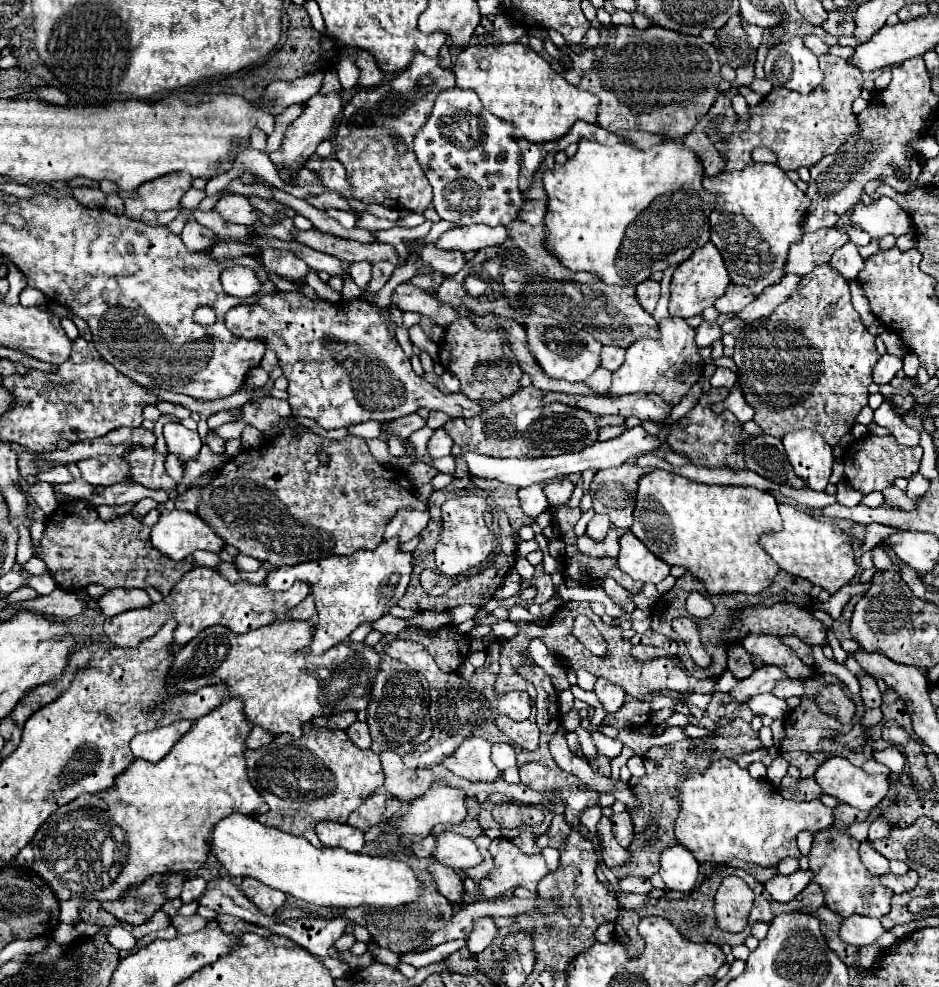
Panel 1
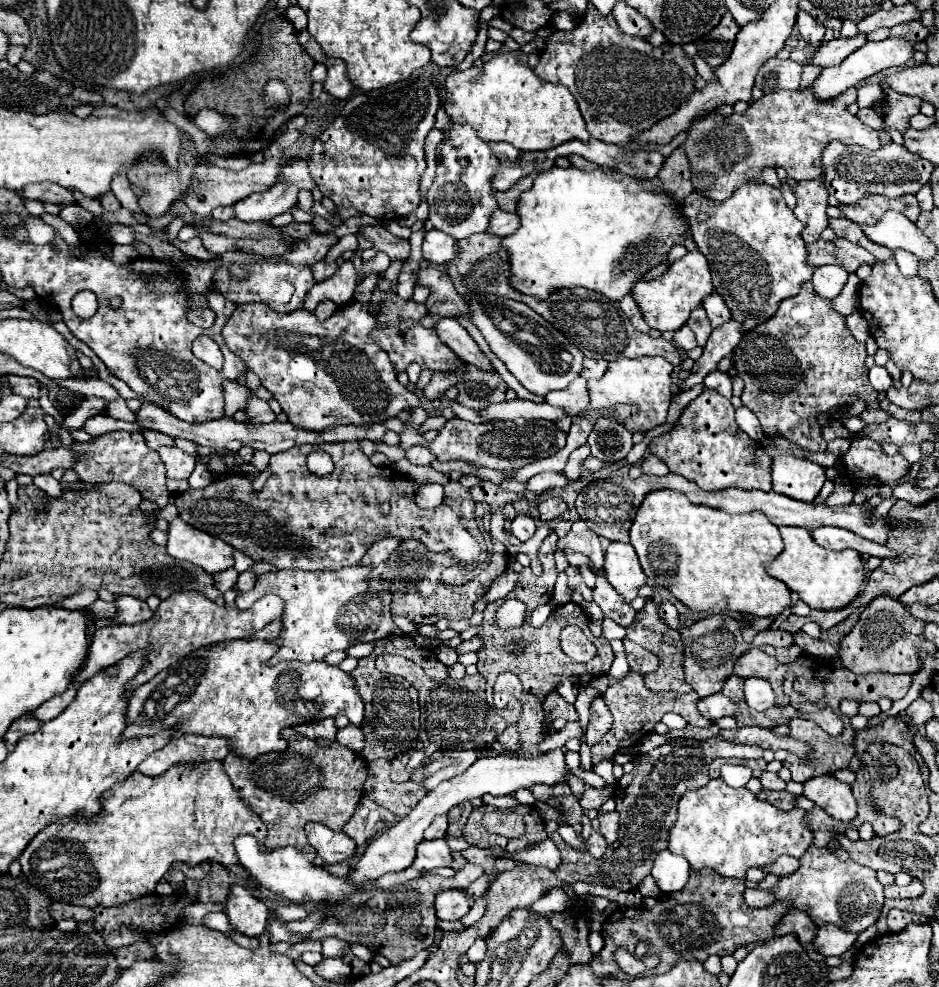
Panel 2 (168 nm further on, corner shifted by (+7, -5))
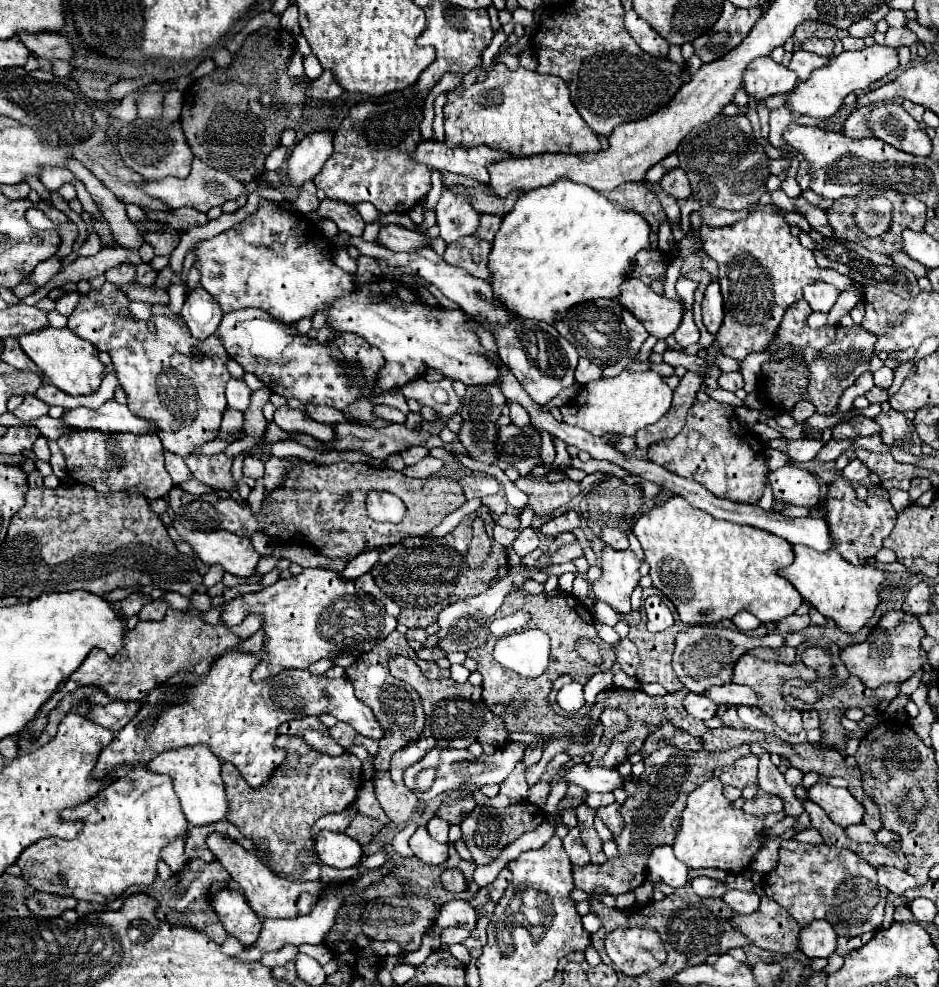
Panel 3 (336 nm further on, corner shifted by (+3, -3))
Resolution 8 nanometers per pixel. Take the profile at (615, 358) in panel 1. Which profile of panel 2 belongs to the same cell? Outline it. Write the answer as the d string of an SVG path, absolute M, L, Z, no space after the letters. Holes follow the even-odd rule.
M584 359L584 371L582 377L586 379L600 379L608 369L606 361L594 361L594 359Z

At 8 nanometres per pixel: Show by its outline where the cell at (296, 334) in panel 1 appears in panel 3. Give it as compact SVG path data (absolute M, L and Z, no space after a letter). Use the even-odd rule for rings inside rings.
M238 309L222 317L214 335L220 337L230 359L240 363L244 371L262 379L270 391L286 399L296 397L302 403L344 409L360 397L376 397L374 387L378 371L384 367L380 349L354 333L340 333L330 343L320 345L316 339L288 331L296 329L292 325L278 323L266 311Z

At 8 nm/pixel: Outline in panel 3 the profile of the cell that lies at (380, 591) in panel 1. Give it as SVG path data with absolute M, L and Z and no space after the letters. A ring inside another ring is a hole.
M304 569L296 577L278 579L260 593L242 595L224 603L222 623L226 627L238 625L248 613L262 615L262 631L268 637L268 645L264 641L262 661L252 671L252 681L268 679L284 669L308 669L320 659L332 659L344 653L358 657L396 629L396 617L386 615L382 601L370 595L356 597L354 583L344 581L328 569Z

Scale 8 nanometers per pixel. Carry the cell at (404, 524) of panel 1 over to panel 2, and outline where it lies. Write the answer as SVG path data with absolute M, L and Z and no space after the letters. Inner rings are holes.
M384 537L380 541L376 541L368 551L366 555L362 557L360 565L378 565L382 561L386 561L390 557L390 553L402 543L402 539L398 537Z

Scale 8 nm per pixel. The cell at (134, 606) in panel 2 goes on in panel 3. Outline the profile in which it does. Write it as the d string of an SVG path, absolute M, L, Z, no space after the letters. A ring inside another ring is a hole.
M156 599L156 601L148 603L148 605L144 605L144 609L138 613L138 617L140 617L140 621L158 621L158 619L164 619L168 607L170 605L166 601Z

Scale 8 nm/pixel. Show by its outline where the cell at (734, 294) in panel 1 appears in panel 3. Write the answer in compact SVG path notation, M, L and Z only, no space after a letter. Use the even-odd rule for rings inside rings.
M714 281L706 287L704 301L702 301L702 321L708 333L716 335L716 331L722 325L724 317L724 307L722 307L722 295L720 295L720 285Z

